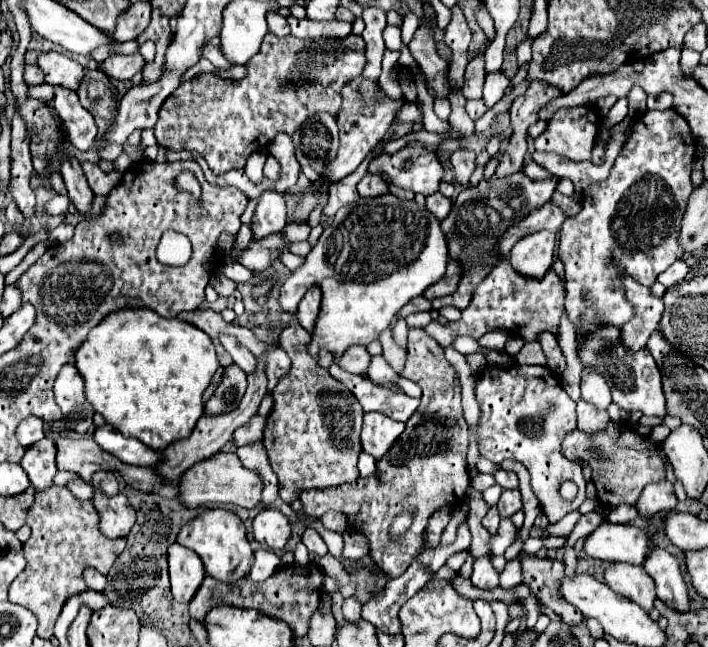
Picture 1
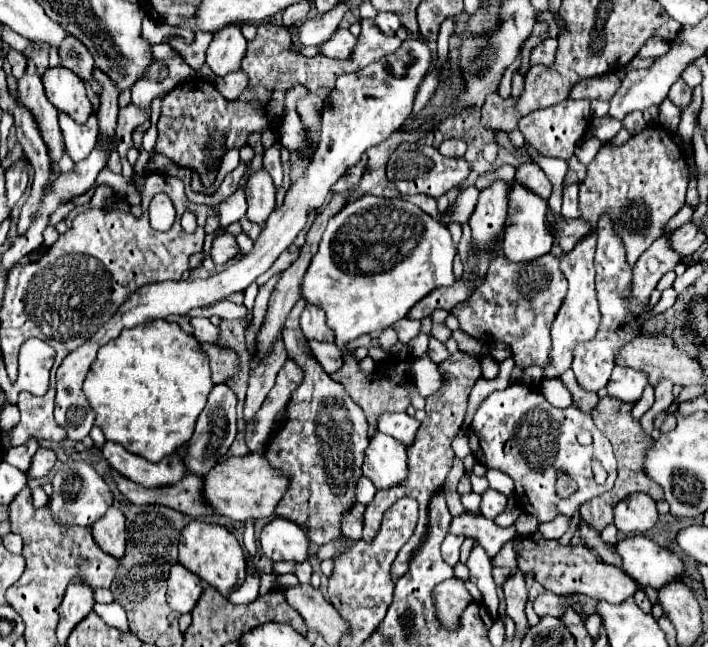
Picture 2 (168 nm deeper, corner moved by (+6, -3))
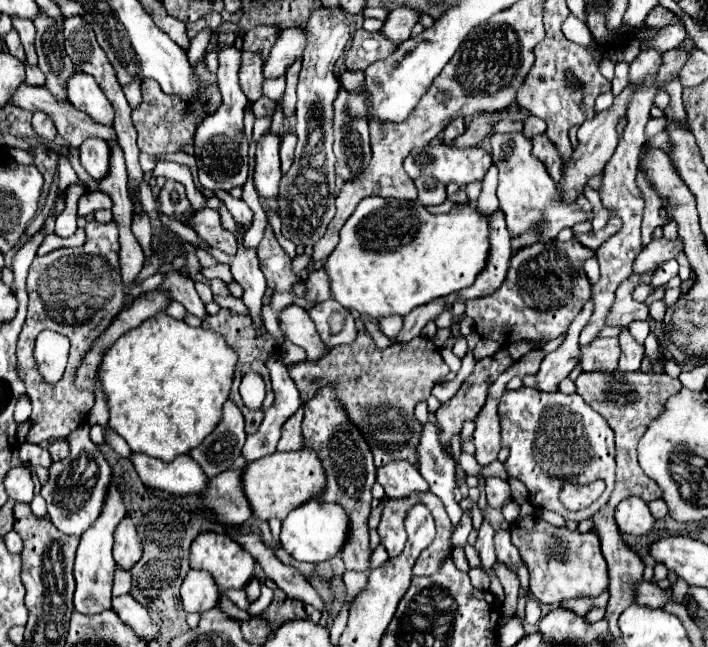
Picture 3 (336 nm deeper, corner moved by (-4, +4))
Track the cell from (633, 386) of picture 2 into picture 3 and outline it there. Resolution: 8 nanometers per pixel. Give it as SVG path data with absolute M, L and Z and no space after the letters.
M622 330L620 336L620 348L622 348L622 354L620 354L620 360L618 360L618 368L624 372L634 372L636 368L640 368L640 362L644 358L644 346L638 344L628 330Z

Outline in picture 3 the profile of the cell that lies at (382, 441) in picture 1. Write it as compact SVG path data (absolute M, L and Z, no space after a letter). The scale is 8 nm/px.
M398 460L378 470L378 482L388 498L408 498L414 492L428 492L428 482L408 462Z

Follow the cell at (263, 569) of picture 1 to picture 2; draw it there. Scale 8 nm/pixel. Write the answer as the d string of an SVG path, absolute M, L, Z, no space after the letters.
M258 571L246 573L246 581L238 589L234 589L228 599L232 603L250 603L258 597L258 589L260 589L260 573Z

